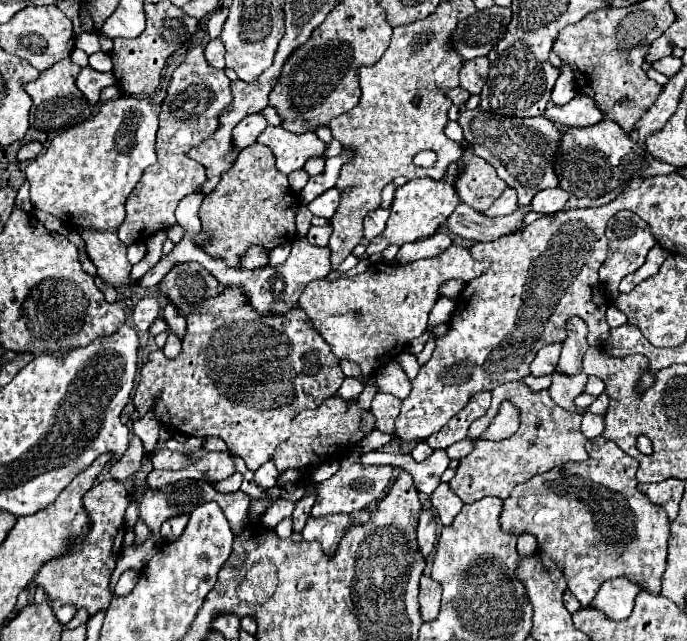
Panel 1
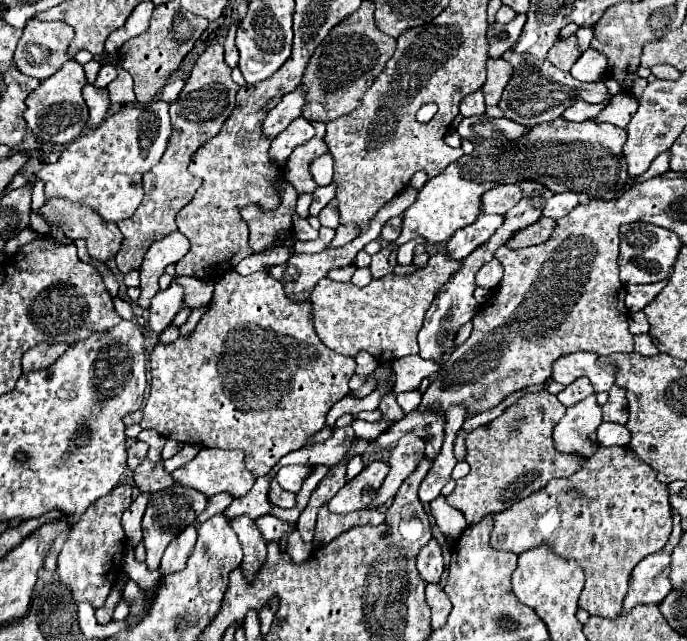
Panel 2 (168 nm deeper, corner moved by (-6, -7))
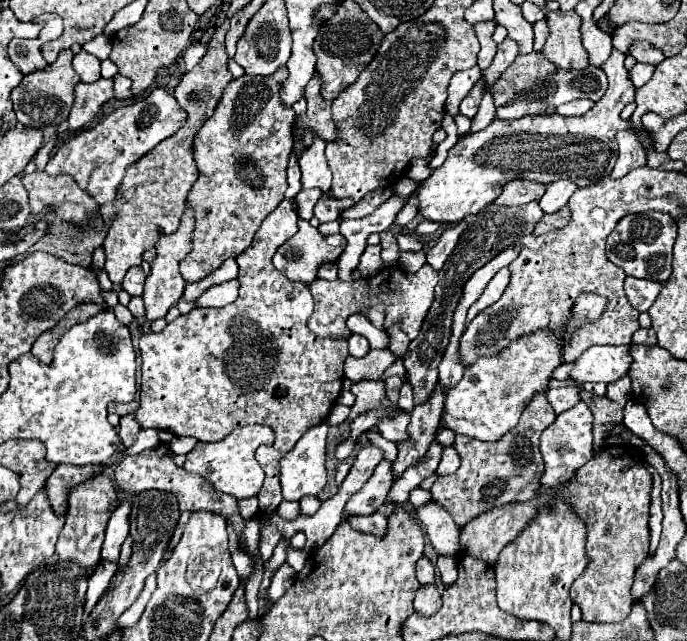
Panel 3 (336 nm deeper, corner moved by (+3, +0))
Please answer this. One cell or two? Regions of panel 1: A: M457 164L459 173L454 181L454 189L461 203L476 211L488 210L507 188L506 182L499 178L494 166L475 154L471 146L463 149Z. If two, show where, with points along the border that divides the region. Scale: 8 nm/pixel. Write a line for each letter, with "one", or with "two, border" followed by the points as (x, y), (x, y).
A: one

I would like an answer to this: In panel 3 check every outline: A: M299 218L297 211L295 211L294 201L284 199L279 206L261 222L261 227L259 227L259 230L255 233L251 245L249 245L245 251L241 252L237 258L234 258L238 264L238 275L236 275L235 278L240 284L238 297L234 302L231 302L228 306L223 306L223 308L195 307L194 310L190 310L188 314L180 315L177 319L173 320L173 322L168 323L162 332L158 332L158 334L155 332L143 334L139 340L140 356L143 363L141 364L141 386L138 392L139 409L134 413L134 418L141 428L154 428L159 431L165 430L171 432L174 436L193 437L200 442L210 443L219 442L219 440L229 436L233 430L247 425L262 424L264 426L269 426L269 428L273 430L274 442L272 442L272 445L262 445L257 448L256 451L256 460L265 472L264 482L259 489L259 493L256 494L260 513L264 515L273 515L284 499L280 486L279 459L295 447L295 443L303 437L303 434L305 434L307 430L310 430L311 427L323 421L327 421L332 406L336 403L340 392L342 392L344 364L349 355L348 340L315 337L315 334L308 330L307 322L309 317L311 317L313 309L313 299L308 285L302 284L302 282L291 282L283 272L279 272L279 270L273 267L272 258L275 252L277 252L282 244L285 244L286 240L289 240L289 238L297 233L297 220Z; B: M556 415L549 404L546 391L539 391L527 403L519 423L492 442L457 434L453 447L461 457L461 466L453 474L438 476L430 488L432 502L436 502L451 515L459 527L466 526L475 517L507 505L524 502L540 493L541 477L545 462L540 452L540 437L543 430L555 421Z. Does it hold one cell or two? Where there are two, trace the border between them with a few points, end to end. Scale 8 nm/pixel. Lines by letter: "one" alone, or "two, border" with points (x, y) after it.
A: one
B: one

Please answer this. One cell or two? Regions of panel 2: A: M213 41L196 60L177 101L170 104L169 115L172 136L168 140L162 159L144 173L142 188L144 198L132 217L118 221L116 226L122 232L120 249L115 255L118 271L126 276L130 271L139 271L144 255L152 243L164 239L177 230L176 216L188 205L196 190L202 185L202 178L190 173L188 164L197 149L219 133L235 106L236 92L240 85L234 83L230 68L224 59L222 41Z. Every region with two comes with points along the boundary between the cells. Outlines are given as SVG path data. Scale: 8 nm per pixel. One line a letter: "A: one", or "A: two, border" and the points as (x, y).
A: one

